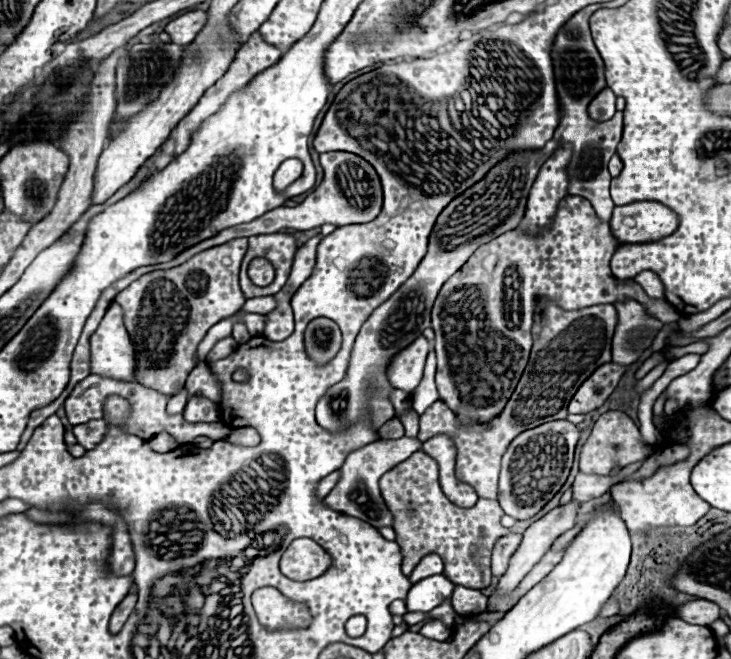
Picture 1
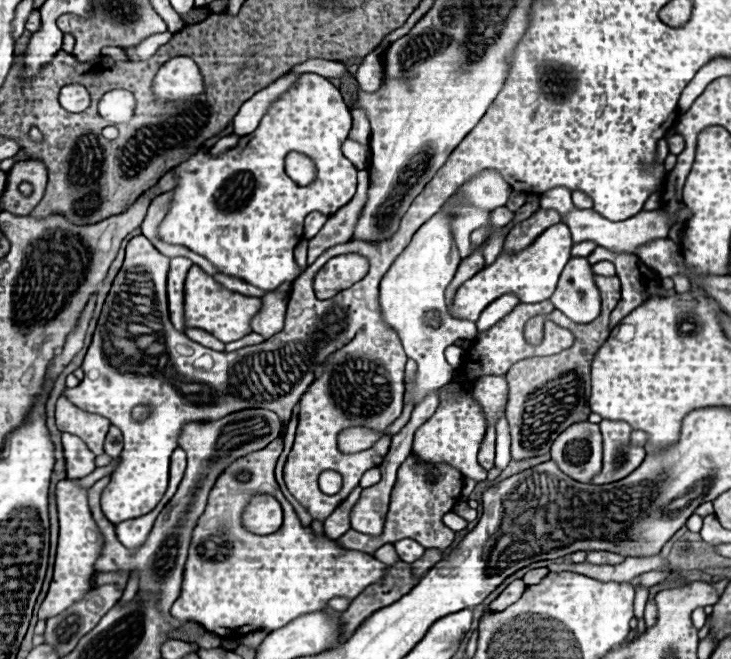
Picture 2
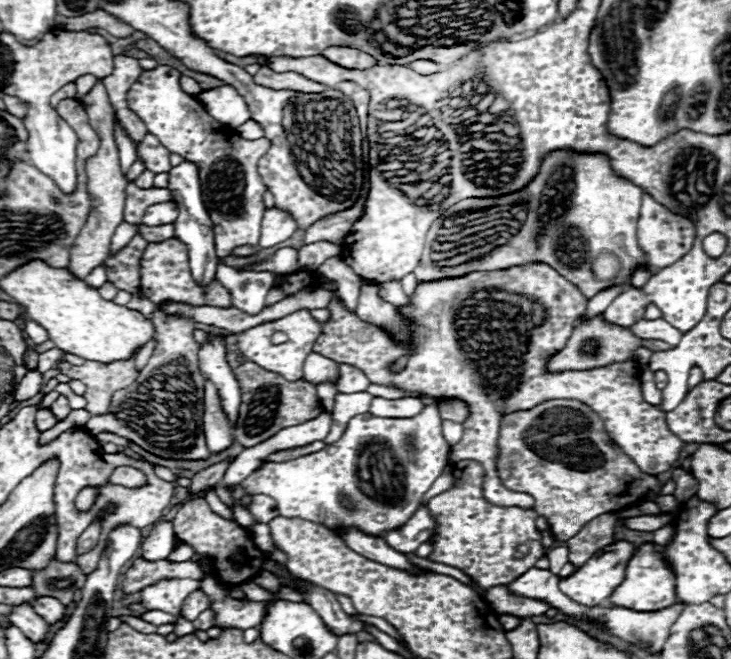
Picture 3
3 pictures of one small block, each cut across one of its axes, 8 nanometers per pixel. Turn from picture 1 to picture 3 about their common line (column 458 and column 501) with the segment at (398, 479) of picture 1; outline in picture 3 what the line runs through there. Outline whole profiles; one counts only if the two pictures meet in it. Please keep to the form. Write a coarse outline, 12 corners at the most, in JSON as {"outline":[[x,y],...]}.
{"outline":[[454,466],[430,500],[428,556],[480,588],[546,554],[538,512],[482,498],[482,466]]}

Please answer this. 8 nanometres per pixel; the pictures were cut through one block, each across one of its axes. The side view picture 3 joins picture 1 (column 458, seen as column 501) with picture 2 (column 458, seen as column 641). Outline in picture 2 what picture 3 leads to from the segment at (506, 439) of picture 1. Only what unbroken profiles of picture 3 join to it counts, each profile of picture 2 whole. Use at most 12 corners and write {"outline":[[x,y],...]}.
{"outline":[[408,456],[384,534],[354,530],[344,550],[376,552],[412,538],[446,550],[454,532],[442,524],[460,498],[464,478],[450,464]]}

